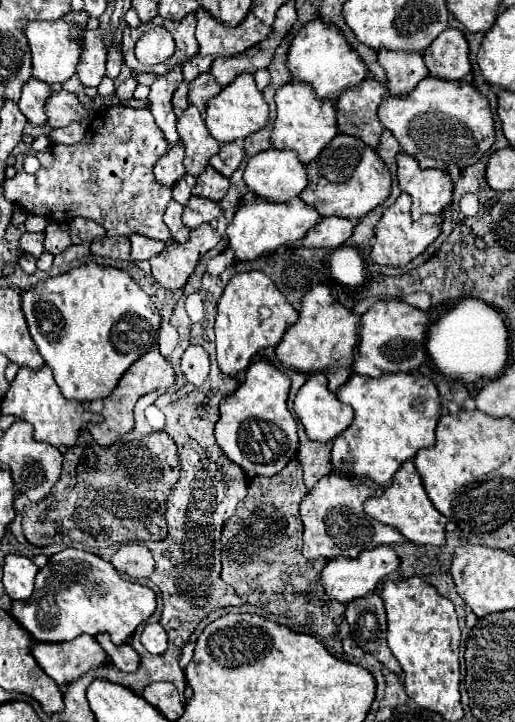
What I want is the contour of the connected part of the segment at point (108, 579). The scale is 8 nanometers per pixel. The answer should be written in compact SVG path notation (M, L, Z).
M65 548L59 554L51 556L45 568L39 570L35 590L29 600L25 602L13 602L11 616L37 640L37 642L47 642L47 644L61 644L75 640L79 634L103 634L107 632L111 640L119 646L133 636L139 624L143 624L157 608L155 602L155 592L143 584L123 580L119 572L105 560L101 560L95 554L89 554L85 550L75 550L75 548Z

